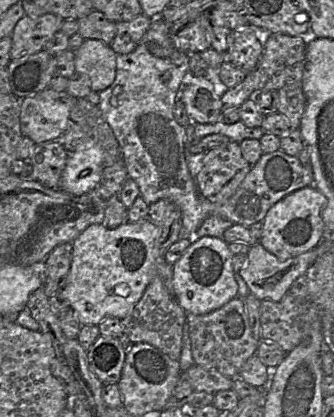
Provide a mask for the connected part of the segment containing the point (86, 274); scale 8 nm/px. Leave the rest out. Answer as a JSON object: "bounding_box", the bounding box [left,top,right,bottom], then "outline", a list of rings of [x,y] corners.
{"bounding_box":[60,218,175,325],"outline":[[[145,218],[138,222],[127,221],[114,229],[108,229],[103,224],[93,224],[73,240],[70,272],[60,293],[69,301],[81,325],[99,325],[108,317],[122,320],[142,298],[146,287],[156,276],[161,278],[169,293],[175,296],[172,265],[159,254],[159,237],[159,227]]]}

